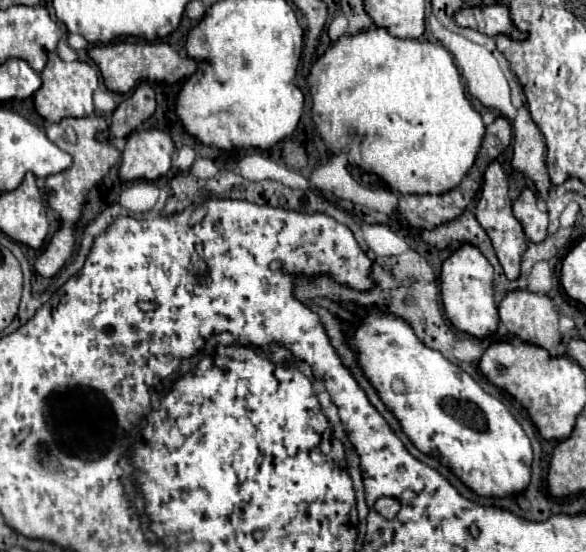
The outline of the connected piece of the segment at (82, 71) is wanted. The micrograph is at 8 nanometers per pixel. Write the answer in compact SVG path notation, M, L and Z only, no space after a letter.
M50 52L48 64L42 70L42 86L40 90L36 90L34 104L36 104L38 114L46 118L48 122L60 122L66 116L82 118L82 116L92 114L94 110L92 94L96 88L98 88L98 74L88 62L80 62L80 60L64 62L58 58L56 52Z

